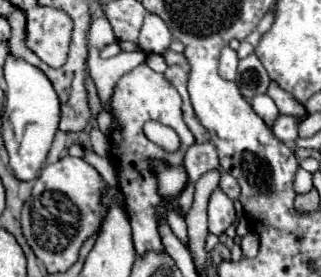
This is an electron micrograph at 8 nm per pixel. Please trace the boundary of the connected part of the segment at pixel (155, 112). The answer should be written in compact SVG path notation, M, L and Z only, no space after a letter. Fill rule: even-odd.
M142 62L142 64L138 64L138 68L130 70L128 74L124 74L116 82L114 92L110 96L110 102L108 102L108 110L112 112L112 132L108 136L110 160L116 168L118 188L124 194L126 212L128 212L130 226L132 226L136 256L144 256L146 252L152 252L152 250L158 254L164 254L166 250L164 250L162 236L160 236L158 228L160 228L160 224L166 224L166 214L170 210L180 214L180 206L178 206L176 196L170 198L168 204L164 204L164 198L158 192L158 178L154 172L154 160L158 160L166 166L172 166L172 168L182 166L184 164L184 152L196 142L194 134L188 130L188 126L182 118L182 98L164 74L154 72L146 62ZM148 120L158 120L158 122L174 128L182 140L180 150L170 154L170 152L162 150L160 146L156 146L154 142L150 142L142 132L142 126Z

